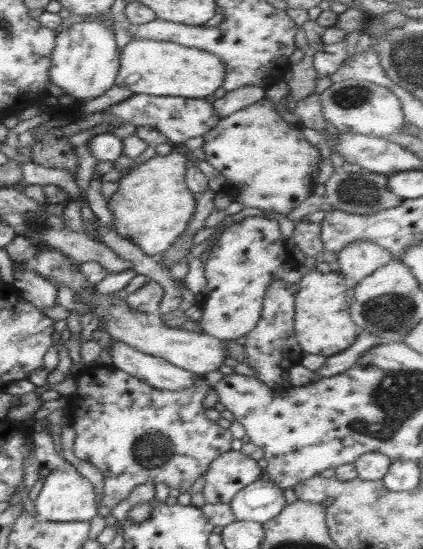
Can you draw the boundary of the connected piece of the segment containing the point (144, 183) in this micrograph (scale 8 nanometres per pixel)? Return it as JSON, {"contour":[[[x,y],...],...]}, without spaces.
{"contour":[[[181,153],[155,155],[146,162],[133,166],[133,169],[119,179],[118,188],[109,202],[109,209],[115,216],[115,232],[135,242],[147,255],[164,254],[184,234],[196,212],[197,197],[187,186],[185,156]]]}

